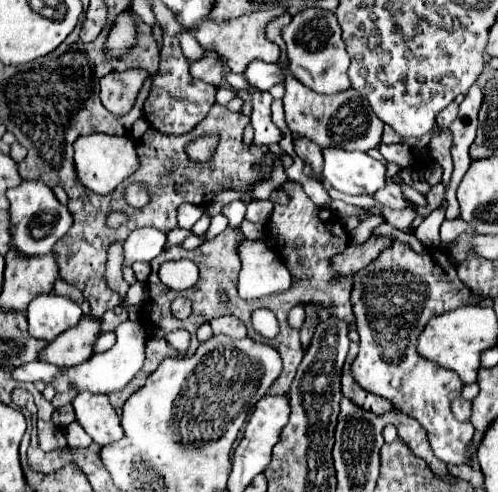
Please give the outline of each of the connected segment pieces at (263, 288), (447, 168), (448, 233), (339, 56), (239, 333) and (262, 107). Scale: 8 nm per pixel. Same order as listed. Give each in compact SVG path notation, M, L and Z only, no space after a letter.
M244 240L238 252L242 264L238 294L242 299L258 299L292 287L292 275L286 265L263 240Z
M444 129L432 138L429 145L431 156L444 169L442 182L445 188L447 188L453 172L453 159L450 152L452 141L451 131Z
M461 218L450 220L446 219L442 223L442 229L440 229L440 237L442 237L442 249L448 249L448 243L454 241L458 235L462 233L468 233L470 235L477 235L477 231L470 227L464 220Z
M320 7L302 9L292 17L292 21L286 27L282 27L282 39L286 41L288 47L288 69L306 87L326 95L346 91L350 87L348 81L350 57L342 41L340 23L332 11Z
M226 315L226 317L220 317L220 319L212 319L210 321L212 329L214 329L214 335L228 335L228 337L234 337L234 339L242 339L246 337L246 325L234 317L234 315Z
M254 91L252 93L254 111L250 115L252 129L254 129L254 143L256 145L272 145L284 139L284 131L278 129L272 121L272 95L268 91Z

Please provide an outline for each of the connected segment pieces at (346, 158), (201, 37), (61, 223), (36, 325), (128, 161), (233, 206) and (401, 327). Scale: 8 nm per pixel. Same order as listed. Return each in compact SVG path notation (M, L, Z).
M340 147L322 149L324 177L346 195L372 195L384 187L386 165L362 151L344 151Z
M274 7L274 9L242 15L242 17L236 17L236 19L228 19L228 21L222 21L222 23L216 23L212 19L204 19L198 25L194 37L204 51L212 51L212 53L220 55L222 59L226 59L226 65L230 67L232 73L242 73L246 69L246 63L250 63L250 59L262 59L266 63L276 63L278 57L280 57L280 49L278 49L278 45L270 43L264 37L264 27L270 19L274 19L282 11L284 11L282 7Z
M26 181L22 187L14 187L8 193L10 201L10 233L12 233L12 247L18 251L22 257L32 257L32 255L44 255L52 251L54 243L70 229L70 213L66 211L64 205L58 203L54 197L52 189L46 187L44 183L38 181Z
M56 293L40 295L34 299L26 311L28 317L28 333L36 339L54 341L60 333L74 327L80 321L80 307Z
M86 135L82 139L78 139L78 143L74 145L76 155L76 173L78 179L82 181L84 187L92 189L94 193L110 193L116 189L116 185L120 185L126 177L130 177L136 169L138 169L138 157L136 157L136 149L134 149L134 139L130 135L124 137L112 137L112 135Z
M232 201L226 207L222 207L222 215L228 219L232 227L239 227L244 219L244 213L246 213L246 203L242 201Z
M394 241L376 261L354 275L352 291L356 329L360 333L360 353L352 367L356 383L412 415L426 429L434 455L448 465L462 465L468 459L466 447L474 435L474 425L460 423L450 409L452 401L460 397L464 383L452 371L418 359L414 345L432 317L478 301L456 277L456 265L446 251L434 247L432 253L426 249L418 255L410 245Z

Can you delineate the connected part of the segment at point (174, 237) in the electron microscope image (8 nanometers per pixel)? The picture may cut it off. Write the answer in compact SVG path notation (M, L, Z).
M174 227L172 231L168 231L168 233L166 233L166 249L174 247L174 245L180 245L188 235L190 235L190 231L188 231L188 229Z

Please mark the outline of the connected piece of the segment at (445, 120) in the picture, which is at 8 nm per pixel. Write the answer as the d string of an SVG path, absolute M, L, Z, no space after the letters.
M450 103L446 109L442 109L440 113L438 113L438 125L440 127L450 127L450 123L456 119L456 115L458 115L458 103Z

